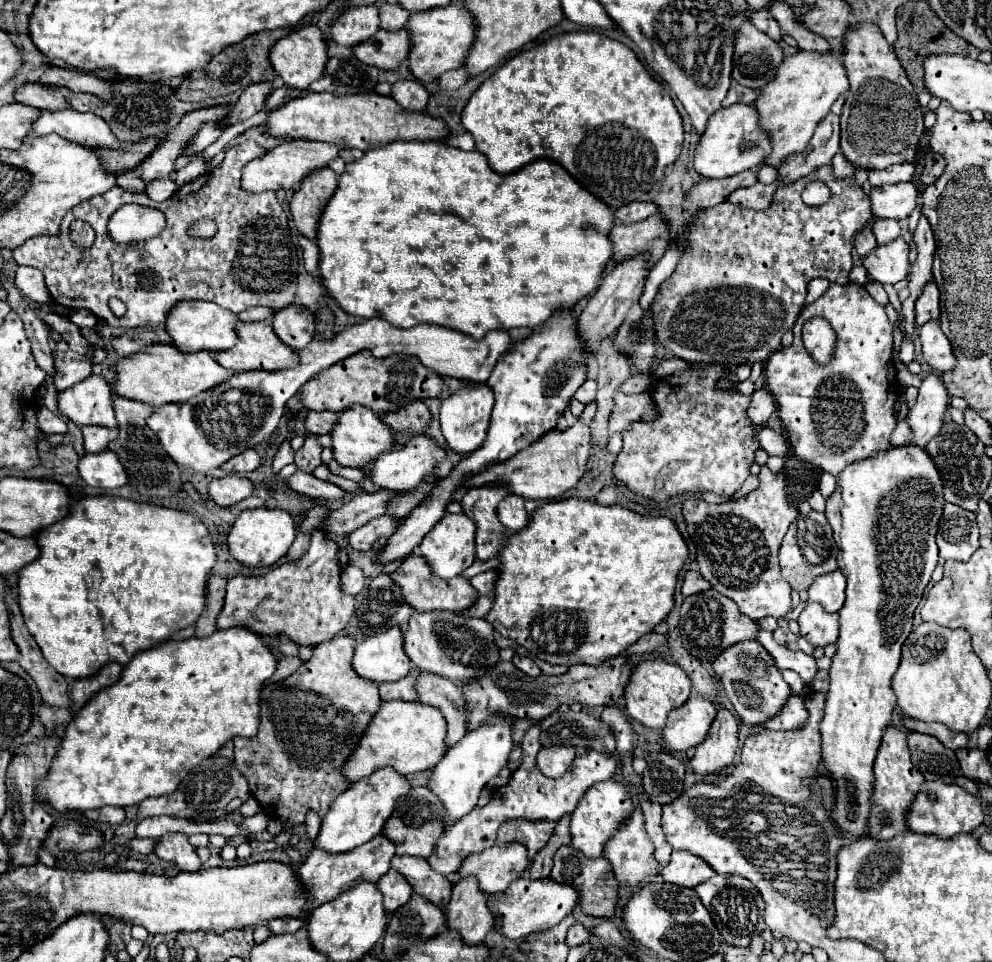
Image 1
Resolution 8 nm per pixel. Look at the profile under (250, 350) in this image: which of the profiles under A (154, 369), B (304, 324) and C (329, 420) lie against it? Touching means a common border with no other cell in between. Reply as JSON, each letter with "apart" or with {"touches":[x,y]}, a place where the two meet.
{"A":{"touches":[221,365]},"B":{"touches":[281,339]},"C":"apart"}

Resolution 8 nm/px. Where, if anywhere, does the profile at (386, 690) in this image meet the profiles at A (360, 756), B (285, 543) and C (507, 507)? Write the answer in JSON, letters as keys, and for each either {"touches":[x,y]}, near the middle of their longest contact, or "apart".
{"A":{"touches":[401,699]},"B":"apart","C":"apart"}

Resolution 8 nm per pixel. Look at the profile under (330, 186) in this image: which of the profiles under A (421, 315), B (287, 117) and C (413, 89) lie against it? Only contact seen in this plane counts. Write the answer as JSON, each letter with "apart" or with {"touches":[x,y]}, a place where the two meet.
{"A":{"touches":[324,209]},"B":"apart","C":"apart"}

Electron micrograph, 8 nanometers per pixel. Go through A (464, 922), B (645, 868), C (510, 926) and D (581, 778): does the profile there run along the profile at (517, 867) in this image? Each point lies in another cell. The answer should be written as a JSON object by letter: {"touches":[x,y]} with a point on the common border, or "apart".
{"A":{"touches":[478,883]},"B":"apart","C":{"touches":[508,886]},"D":{"touches":[472,854]}}

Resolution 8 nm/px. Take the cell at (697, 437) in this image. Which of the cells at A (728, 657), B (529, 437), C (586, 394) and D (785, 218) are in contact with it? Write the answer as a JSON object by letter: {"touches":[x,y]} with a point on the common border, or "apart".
{"A":"apart","B":"apart","C":"apart","D":{"touches":[714,364]}}

